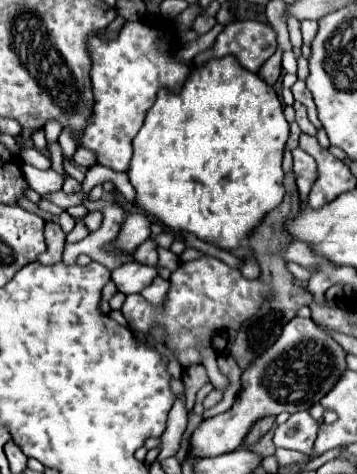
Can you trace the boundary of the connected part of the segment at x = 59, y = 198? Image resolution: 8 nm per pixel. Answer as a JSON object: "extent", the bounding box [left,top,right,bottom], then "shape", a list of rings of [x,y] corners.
{"extent":[44,192,88,208],"shape":[[[52,192],[52,194],[46,194],[44,196],[46,200],[50,200],[50,202],[54,202],[56,206],[60,206],[60,208],[70,208],[70,206],[76,206],[76,204],[80,204],[82,202],[82,198],[88,198],[88,194],[84,192],[84,194],[66,194],[66,192]]]}

